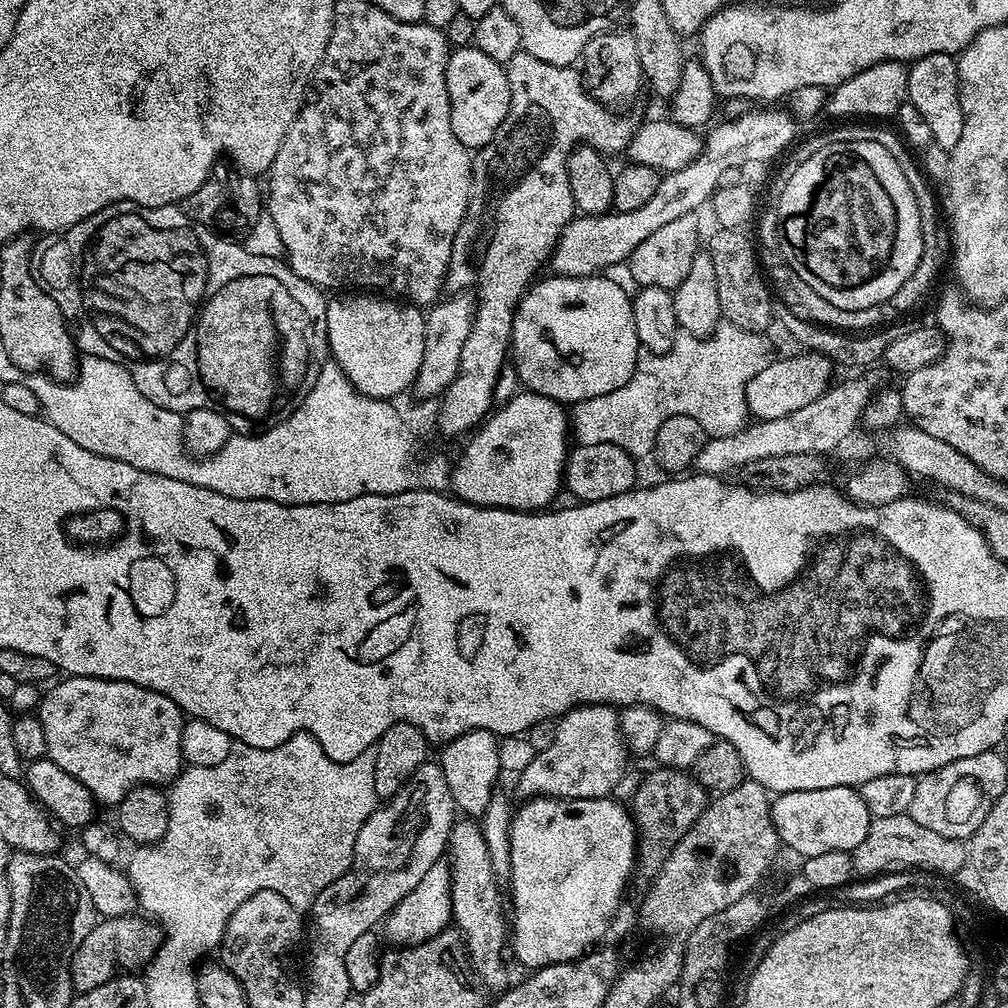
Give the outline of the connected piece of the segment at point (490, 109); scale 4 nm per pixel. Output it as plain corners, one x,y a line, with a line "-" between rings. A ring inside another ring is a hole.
475,46
455,49
448,57
446,66
446,90
450,98
450,126
454,130
454,138
462,142
462,146
469,150
479,150
487,146
498,134
498,126
506,118
510,110
510,82
505,65
494,62
487,54
482,54

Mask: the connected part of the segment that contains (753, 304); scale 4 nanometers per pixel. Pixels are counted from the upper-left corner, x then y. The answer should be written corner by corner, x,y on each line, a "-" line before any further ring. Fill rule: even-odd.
717,227
709,242
706,242
706,251
714,258
714,274
717,275
718,300
721,303
721,317
729,324
738,326
742,330
750,330
751,333
765,333
769,325
772,326
775,317
774,298
767,284
758,259
755,243
745,235
746,232
737,228

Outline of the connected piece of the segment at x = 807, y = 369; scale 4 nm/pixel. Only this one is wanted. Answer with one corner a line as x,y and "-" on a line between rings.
808,352
804,356
792,356
789,360
773,359
744,388
744,400
748,404
749,413
757,421
782,418
786,414
794,414
794,410
802,410
802,406
810,406
828,391
833,383
833,361
820,352

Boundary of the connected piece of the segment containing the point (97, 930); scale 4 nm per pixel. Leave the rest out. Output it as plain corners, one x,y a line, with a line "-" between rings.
136,915
109,916
101,919
90,930
90,934
82,938
82,946
78,946
78,950
72,955
70,969
72,987
77,993
94,990
117,974
136,974
139,973
139,968
140,971
147,969
160,948
162,932
151,919

